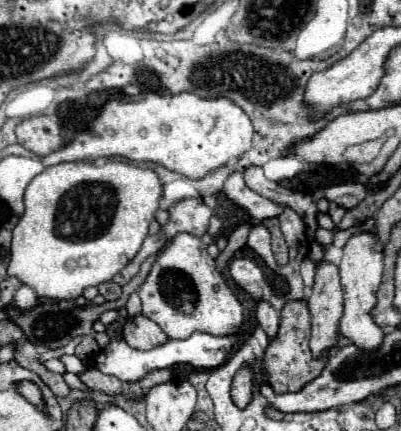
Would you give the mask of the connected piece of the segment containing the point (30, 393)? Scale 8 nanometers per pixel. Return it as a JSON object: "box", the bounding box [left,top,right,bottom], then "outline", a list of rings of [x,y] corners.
{"box":[17,380,47,412],"outline":[[[23,380],[23,382],[19,382],[17,384],[17,392],[27,400],[27,402],[31,402],[31,404],[35,404],[41,412],[47,412],[45,410],[45,402],[43,402],[43,396],[41,396],[41,390],[37,388],[37,384],[33,384],[33,382],[27,382],[27,380]]]}

